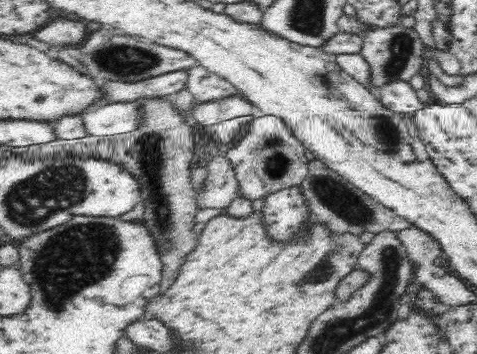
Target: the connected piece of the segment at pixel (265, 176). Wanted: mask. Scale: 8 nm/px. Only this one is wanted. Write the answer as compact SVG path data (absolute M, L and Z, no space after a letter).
M264 115L254 118L250 124L247 133L238 142L237 146L232 147L225 153L229 159L231 166L234 166L236 176L238 177L239 192L249 200L257 200L257 198L266 197L268 194L277 192L278 190L291 187L299 187L303 182L303 178L307 176L308 160L305 157L306 148L303 143L288 129L285 121L278 116Z

